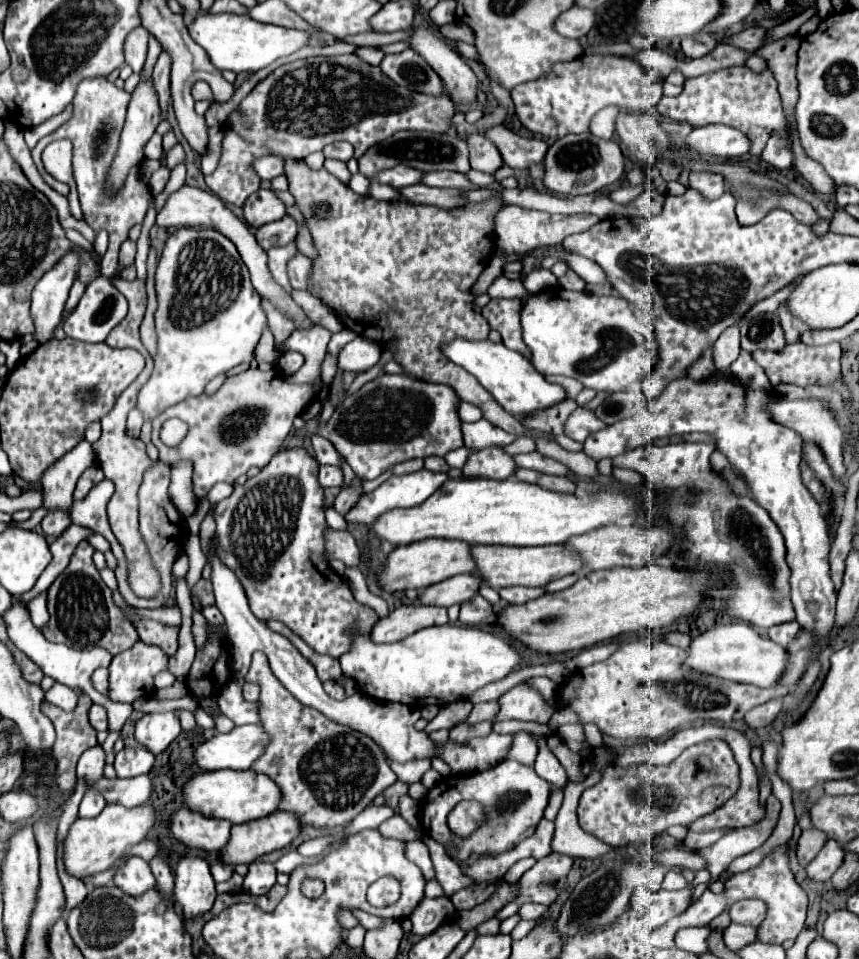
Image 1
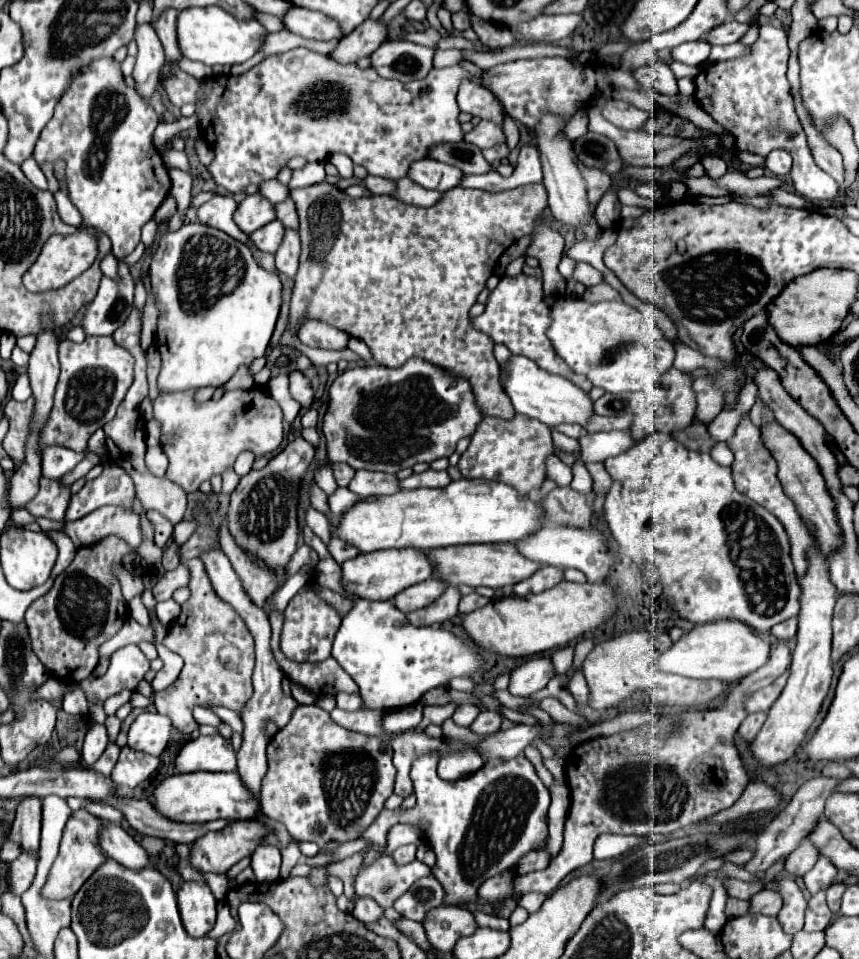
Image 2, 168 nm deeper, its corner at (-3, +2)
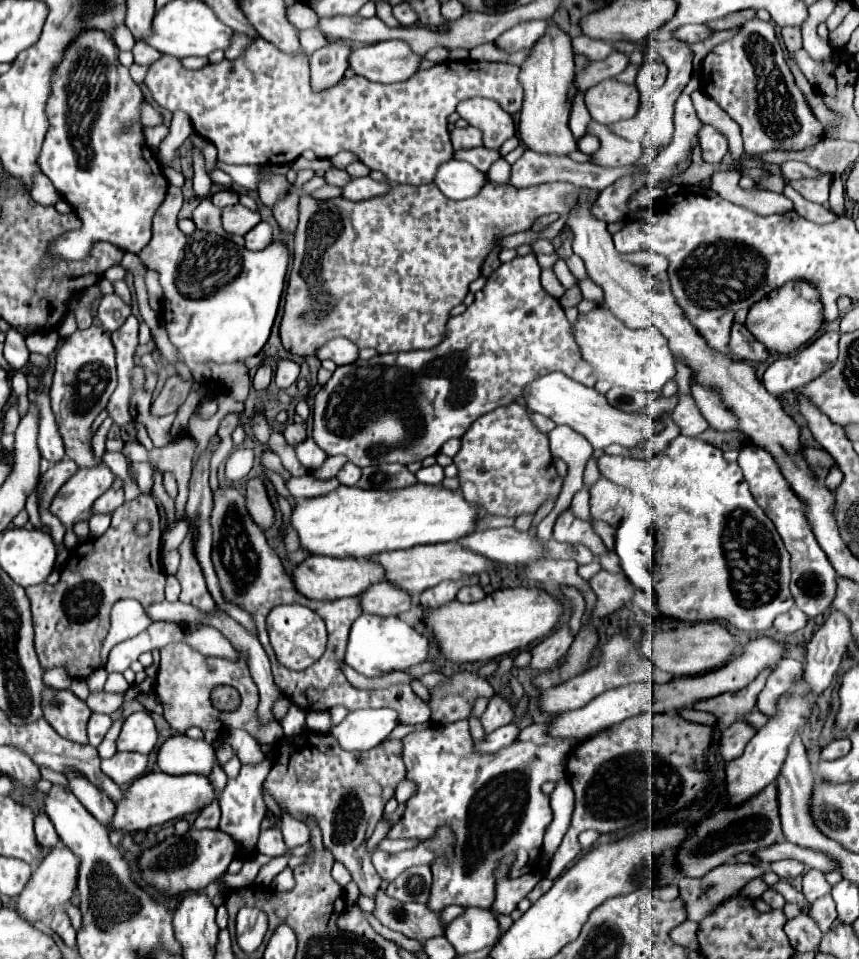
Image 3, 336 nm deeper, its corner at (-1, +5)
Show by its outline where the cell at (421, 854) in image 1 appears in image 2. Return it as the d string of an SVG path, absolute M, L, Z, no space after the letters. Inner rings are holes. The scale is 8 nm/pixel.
M403 845L403 847L399 847L399 849L393 851L393 859L395 859L395 863L405 865L407 861L415 859L415 851L417 851L415 845Z

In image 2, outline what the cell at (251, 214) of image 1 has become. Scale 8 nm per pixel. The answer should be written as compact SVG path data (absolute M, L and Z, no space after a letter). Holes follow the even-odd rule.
M255 193L255 195L247 195L239 203L233 219L235 219L237 227L241 231L245 231L245 235L251 235L255 229L259 229L265 223L275 219L275 209L273 209L273 205L265 197Z

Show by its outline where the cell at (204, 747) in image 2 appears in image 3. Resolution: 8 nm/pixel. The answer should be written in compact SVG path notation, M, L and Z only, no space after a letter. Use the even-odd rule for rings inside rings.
M177 734L167 738L157 756L157 766L161 772L179 776L187 772L195 774L211 774L217 764L217 750L207 740L191 740L185 734Z

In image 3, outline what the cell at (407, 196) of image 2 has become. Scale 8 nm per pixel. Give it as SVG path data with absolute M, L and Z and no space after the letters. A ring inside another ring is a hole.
M369 176L355 178L355 180L351 180L343 188L343 198L349 198L349 200L367 200L367 198L383 196L383 194L391 192L391 188L393 188L393 184L389 180L377 182L377 180L369 178Z

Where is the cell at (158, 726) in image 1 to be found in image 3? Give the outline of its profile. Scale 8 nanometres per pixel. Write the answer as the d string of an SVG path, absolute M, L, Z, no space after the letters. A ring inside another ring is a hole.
M147 710L131 714L121 728L117 748L119 750L131 750L131 752L141 752L149 754L155 744L157 744L157 728Z

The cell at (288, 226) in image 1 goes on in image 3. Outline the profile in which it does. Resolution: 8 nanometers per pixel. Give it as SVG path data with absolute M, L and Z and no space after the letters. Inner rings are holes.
M259 222L251 232L245 234L245 248L265 250L273 242L273 228L267 222Z

